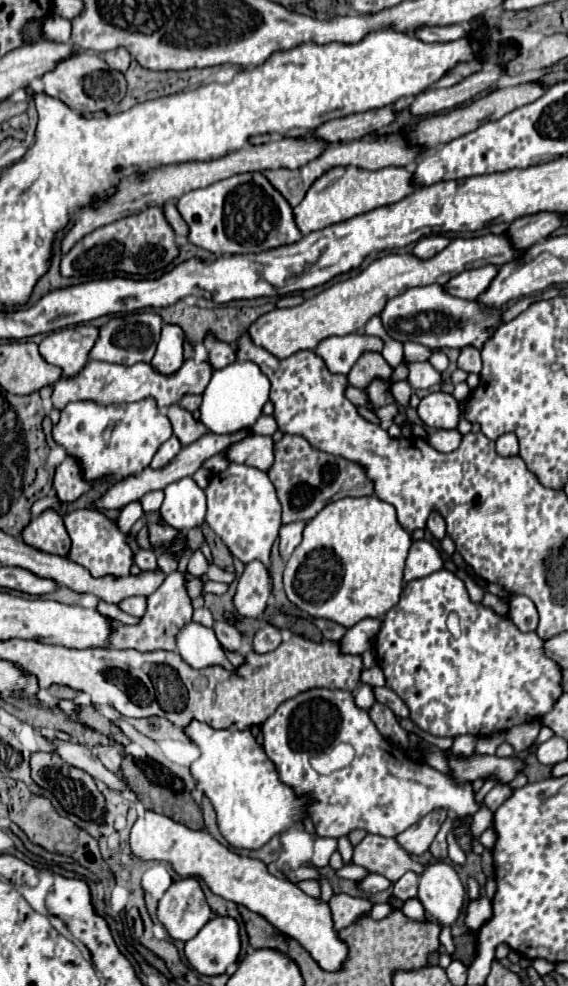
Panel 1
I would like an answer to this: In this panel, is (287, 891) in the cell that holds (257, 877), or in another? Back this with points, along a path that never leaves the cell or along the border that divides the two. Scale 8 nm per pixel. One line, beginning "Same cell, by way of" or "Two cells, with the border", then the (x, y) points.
Same cell, by way of (273, 884)

